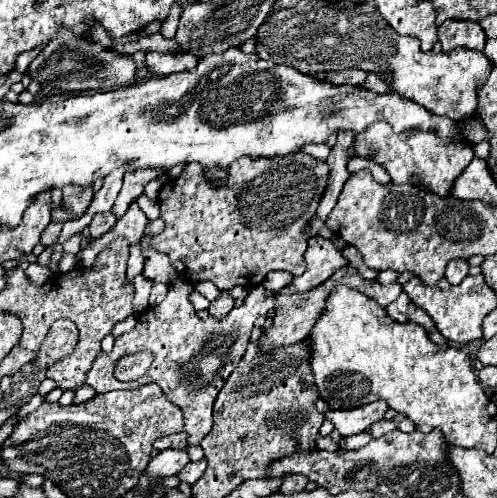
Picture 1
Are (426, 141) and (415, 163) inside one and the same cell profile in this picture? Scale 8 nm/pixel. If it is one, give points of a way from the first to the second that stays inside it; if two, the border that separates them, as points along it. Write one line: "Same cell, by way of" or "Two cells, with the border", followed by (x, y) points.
Same cell, by way of (418, 151)

